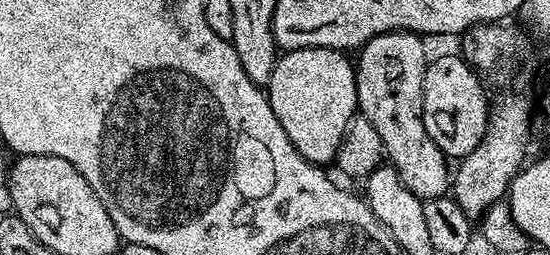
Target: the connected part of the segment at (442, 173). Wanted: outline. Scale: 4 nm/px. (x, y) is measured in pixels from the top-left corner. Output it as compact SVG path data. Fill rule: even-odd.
M393 32L390 34L379 34L374 36L359 51L355 59L356 68L356 101L358 103L359 113L370 124L374 124L374 132L384 145L384 153L387 161L398 172L402 184L414 192L422 200L431 198L443 198L450 190L450 165L449 159L430 140L430 136L424 127L424 67L426 57L424 58L425 39L419 34L409 34L407 32Z

